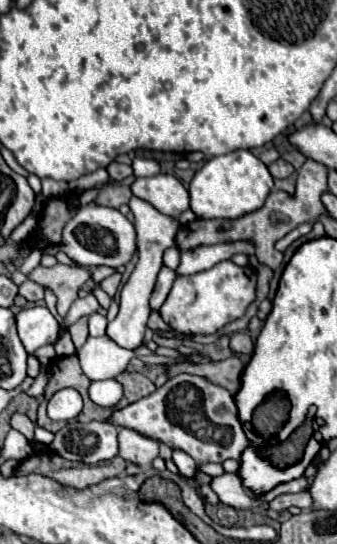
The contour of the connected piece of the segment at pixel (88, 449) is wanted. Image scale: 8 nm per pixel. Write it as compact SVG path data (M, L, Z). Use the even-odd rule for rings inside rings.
M69 421L49 447L63 459L95 465L117 455L117 433L117 427L105 421Z

